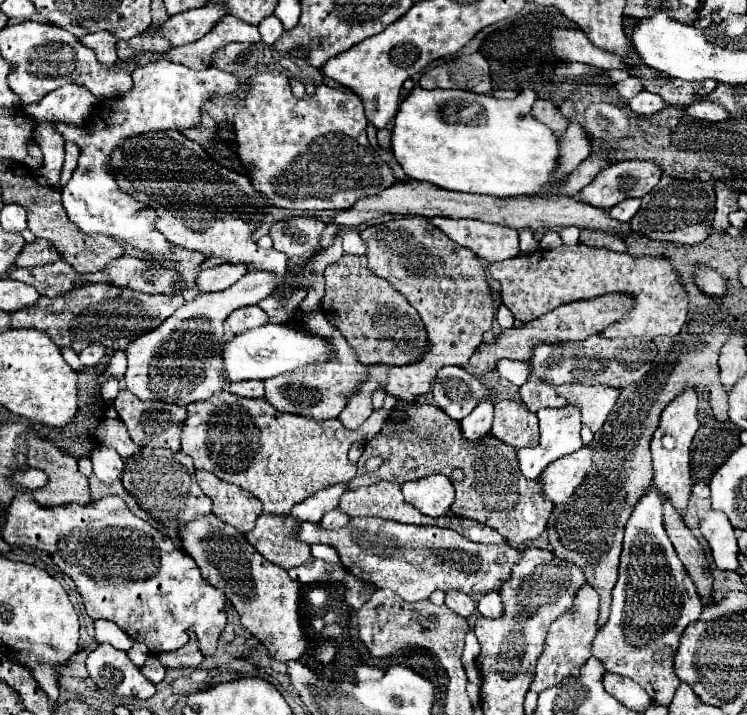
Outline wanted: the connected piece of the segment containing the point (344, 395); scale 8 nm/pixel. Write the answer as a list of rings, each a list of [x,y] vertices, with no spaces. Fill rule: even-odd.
[[[314,311],[306,317],[290,317],[286,325],[298,327],[300,331],[308,331],[312,335],[318,335],[328,341],[330,345],[330,359],[320,367],[302,367],[298,371],[288,371],[282,375],[276,375],[272,379],[264,381],[266,387],[266,399],[278,409],[298,415],[310,415],[316,421],[338,417],[348,403],[348,399],[360,389],[360,385],[366,381],[366,365],[358,361],[356,351],[348,345],[344,335],[334,327],[334,323],[324,315],[322,311]]]

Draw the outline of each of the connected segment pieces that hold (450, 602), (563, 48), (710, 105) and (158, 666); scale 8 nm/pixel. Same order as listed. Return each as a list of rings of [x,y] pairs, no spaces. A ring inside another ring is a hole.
[[[462,591],[446,593],[446,607],[450,607],[454,613],[458,613],[462,617],[470,617],[474,613],[474,609],[476,609],[472,597],[462,593]]]
[[[556,29],[552,33],[552,47],[554,47],[554,55],[564,61],[586,63],[604,71],[624,69],[631,75],[633,73],[632,67],[620,55],[594,47],[590,39],[578,29]]]
[[[714,101],[694,103],[694,107],[686,107],[686,111],[694,115],[694,119],[706,119],[706,121],[722,121],[730,117],[730,113],[720,103],[714,103]]]
[[[150,655],[150,657],[146,659],[144,667],[142,667],[142,673],[144,673],[148,679],[152,679],[154,683],[160,683],[160,681],[164,679],[166,669],[164,669],[164,665],[158,661],[156,655]]]

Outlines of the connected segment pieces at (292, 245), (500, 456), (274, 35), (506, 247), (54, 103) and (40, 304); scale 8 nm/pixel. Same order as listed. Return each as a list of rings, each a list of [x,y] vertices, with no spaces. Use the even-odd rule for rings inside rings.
[[[290,217],[288,221],[274,223],[270,227],[270,237],[274,249],[290,255],[308,255],[324,231],[324,223],[316,217]]]
[[[414,403],[406,407],[406,413],[408,421],[400,419],[400,413],[394,409],[382,431],[366,443],[364,453],[358,459],[358,473],[352,481],[346,483],[350,489],[374,485],[378,481],[394,481],[402,485],[406,481],[418,481],[430,473],[444,473],[452,479],[452,471],[462,469],[464,481],[452,479],[456,487],[452,513],[496,529],[512,547],[542,535],[554,505],[548,499],[542,499],[542,483],[538,483],[538,479],[528,481],[522,477],[518,471],[516,451],[510,451],[510,447],[498,443],[494,435],[486,435],[482,443],[466,443],[466,439],[462,439],[458,421],[450,419],[434,405]],[[376,455],[388,457],[388,461],[370,473],[364,469],[364,463]]]
[[[276,15],[266,17],[258,27],[260,27],[260,33],[262,33],[262,37],[264,37],[266,41],[274,41],[274,39],[278,39],[278,35],[280,35],[280,19],[278,19]]]
[[[432,217],[428,221],[434,223],[438,229],[442,229],[452,241],[470,249],[488,263],[512,259],[514,255],[520,253],[518,231],[512,227],[482,223],[476,219]]]
[[[66,85],[46,95],[42,101],[26,105],[24,111],[36,123],[58,121],[68,125],[84,125],[94,113],[96,105],[98,99],[94,99],[90,91],[78,85]]]
[[[86,283],[58,297],[40,297],[34,305],[14,311],[12,329],[34,327],[50,335],[58,347],[70,347],[76,353],[86,349],[90,343],[98,343],[110,351],[124,351],[130,341],[156,329],[186,301],[182,295],[150,295],[138,293],[110,283]]]

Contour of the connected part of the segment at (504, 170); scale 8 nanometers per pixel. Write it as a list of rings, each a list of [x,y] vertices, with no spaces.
[[[416,85],[400,103],[394,119],[394,159],[408,177],[450,191],[500,199],[550,195],[560,183],[554,179],[560,139],[552,129],[532,117],[530,109],[536,99],[532,89],[523,89],[516,99],[502,101],[470,91],[426,91]]]

